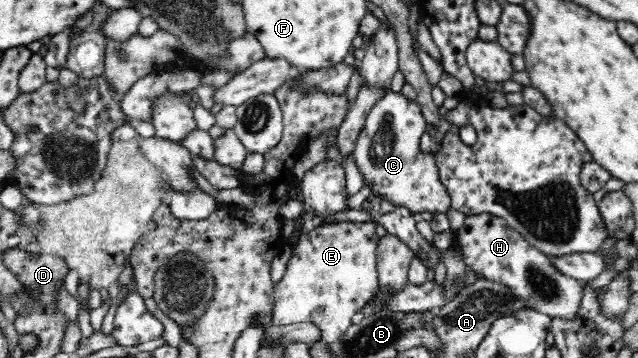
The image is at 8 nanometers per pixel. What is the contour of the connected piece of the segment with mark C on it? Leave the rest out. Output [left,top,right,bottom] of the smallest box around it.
[352,91,451,216]

